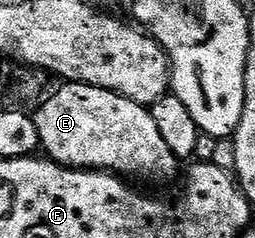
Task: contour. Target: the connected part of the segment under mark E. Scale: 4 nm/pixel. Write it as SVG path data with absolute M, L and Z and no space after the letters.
M63 82L58 86L60 88L51 97L48 95L33 112L40 149L55 163L66 168L122 174L127 178L174 178L175 171L181 168L180 161L175 159L173 150L169 150L165 138L157 131L157 122L153 122L148 105L88 84Z

